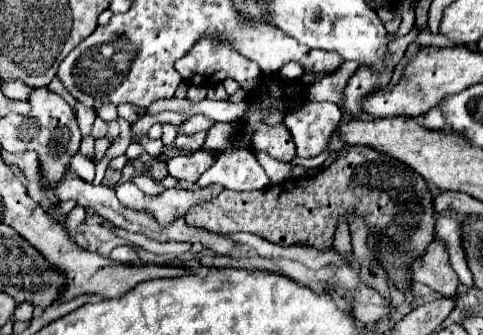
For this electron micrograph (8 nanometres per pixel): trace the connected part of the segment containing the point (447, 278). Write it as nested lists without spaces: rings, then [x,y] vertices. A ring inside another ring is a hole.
[[[432,241],[426,247],[424,259],[420,267],[412,266],[410,270],[411,282],[426,283],[434,291],[442,293],[444,297],[458,297],[458,277],[448,265],[448,253],[442,243]]]

